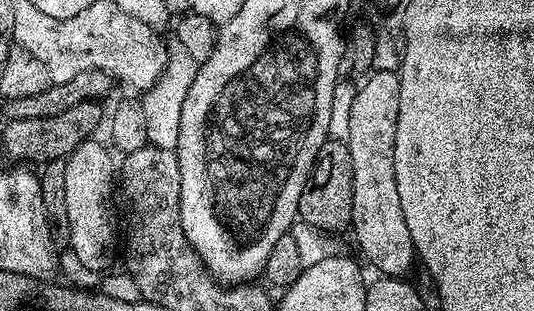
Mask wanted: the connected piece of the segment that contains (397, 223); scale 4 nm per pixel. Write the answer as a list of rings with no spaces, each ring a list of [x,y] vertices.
[[[391,71],[370,72],[356,86],[357,94],[352,104],[350,137],[347,140],[351,151],[353,172],[353,224],[351,233],[357,236],[361,253],[386,277],[404,278],[408,269],[415,265],[411,243],[411,231],[403,223],[403,207],[399,203],[399,187],[395,187],[395,127],[399,119],[399,87],[401,79]]]

